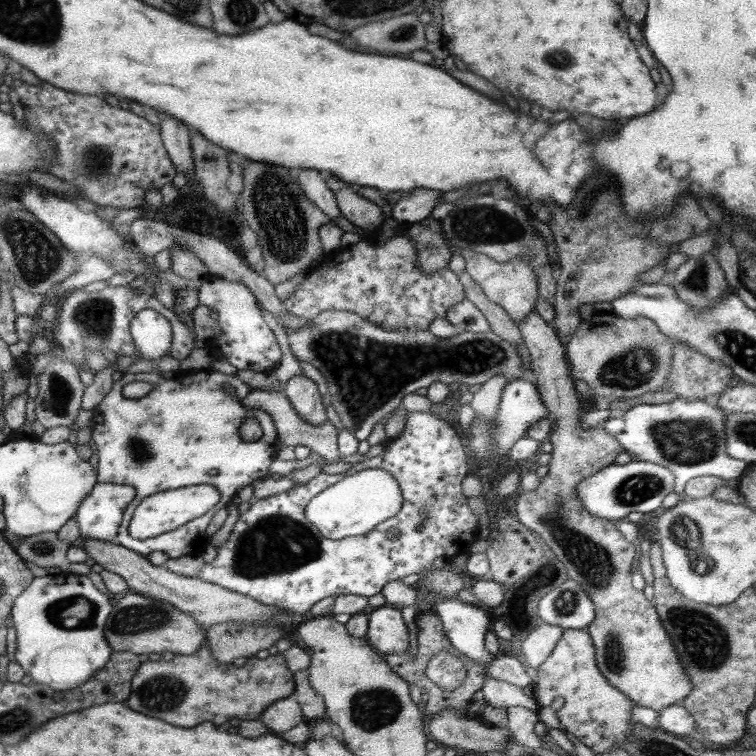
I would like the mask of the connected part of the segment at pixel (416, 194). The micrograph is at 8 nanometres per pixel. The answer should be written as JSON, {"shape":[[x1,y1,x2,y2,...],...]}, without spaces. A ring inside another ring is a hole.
{"shape":[[416,188,410,192,408,198,393,201,391,219,404,224,421,222,431,216,444,193,430,188]]}

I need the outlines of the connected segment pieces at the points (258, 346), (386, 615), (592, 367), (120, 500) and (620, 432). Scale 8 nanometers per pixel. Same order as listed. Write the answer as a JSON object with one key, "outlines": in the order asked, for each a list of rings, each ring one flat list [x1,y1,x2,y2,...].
{"outlines":[[[205,278,198,288,199,304,204,304,217,318,222,334,213,337,208,348,212,355,220,356,236,366,237,370,272,372,280,359,282,350,274,332,262,318,256,298,244,284,218,278]],[[398,607,369,609,368,632,364,638,384,657,402,655,409,650,408,626]],[[612,310,596,312,586,320,579,320,578,328,564,345,571,379,582,379,590,387,591,394,612,400,662,391,674,356,674,343,654,321,640,315,622,318]],[[97,482,75,514,82,538,115,542,124,510,134,497,131,486]],[[682,398,668,403,637,404,620,418,609,417,601,424,610,436,618,440,636,461,661,464,674,474,674,493,683,496,686,483,698,476,716,476,722,480,739,478,748,464,726,452,724,432,725,412,704,400]]]}

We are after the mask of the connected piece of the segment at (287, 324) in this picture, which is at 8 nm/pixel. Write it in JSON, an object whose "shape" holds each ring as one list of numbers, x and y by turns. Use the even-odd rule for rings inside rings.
{"shape":[[286,310,286,315,276,322,286,330,286,338,294,358,312,364,326,380,327,392,330,394,332,408,344,428,348,429,359,440,367,440,374,426,395,410,406,394,412,394,420,388,429,388,438,382,444,385,482,385,494,376,506,376,506,379,525,379,522,358,508,341,496,336,494,332,462,332,442,339,428,329,412,331,388,331,378,327,359,314,332,310,318,313,314,319,304,319]]}

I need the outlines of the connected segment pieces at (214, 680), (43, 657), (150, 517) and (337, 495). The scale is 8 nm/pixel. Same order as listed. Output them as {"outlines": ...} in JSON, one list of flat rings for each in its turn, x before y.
{"outlines":[[[205,645,192,655,174,655,172,660,141,663,131,684,132,694,126,700,128,708,166,720,174,726,192,728,206,720,214,724,224,724,230,718,258,720,270,704,292,694,295,682,283,654,265,659,248,657,244,666,236,667,214,660]],[[61,571,54,575,34,578,31,584,15,599,11,616,16,629,16,662,36,684,54,690,70,690,84,684,100,672,110,660,113,650,104,636,105,622,113,610,114,602,108,599,88,578]],[[199,484,183,486,164,492,157,492,147,496,134,509,128,527,128,532,132,538,138,540,153,539,154,536,164,535,189,523,190,520,206,514,208,510,214,508,220,500,220,492,212,484]],[[369,468,341,478,310,500,304,514,330,540,368,533,376,525,392,518,402,508,402,491,390,472]]]}

